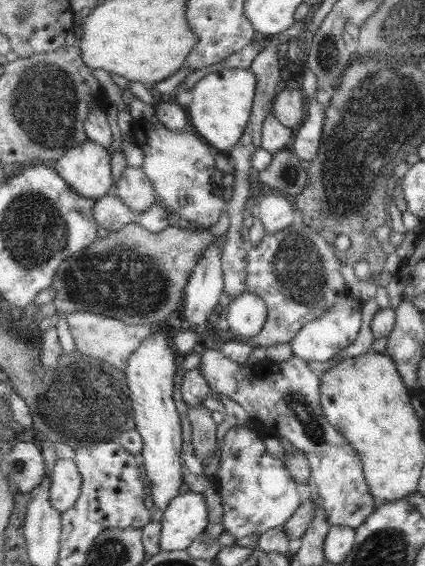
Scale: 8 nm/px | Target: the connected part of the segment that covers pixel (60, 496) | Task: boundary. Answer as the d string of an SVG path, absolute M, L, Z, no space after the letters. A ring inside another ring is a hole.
M57 458L54 462L49 493L49 500L58 512L74 507L81 493L81 476L73 459Z

